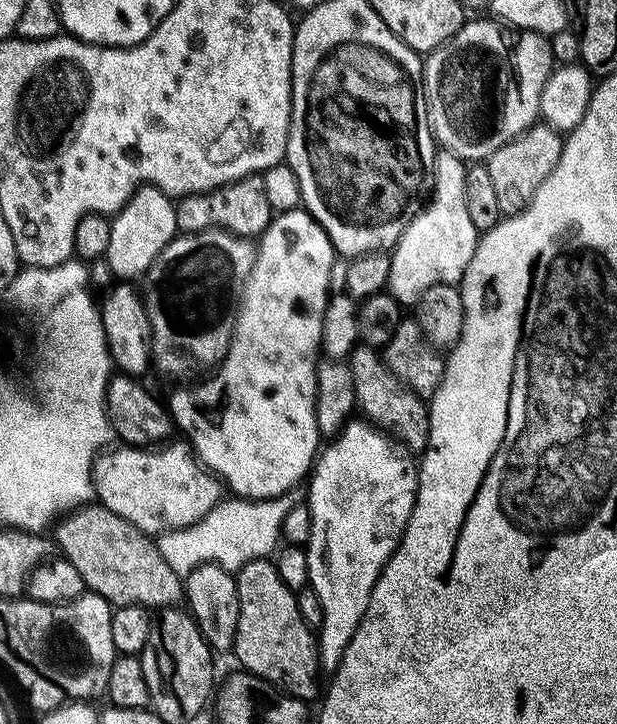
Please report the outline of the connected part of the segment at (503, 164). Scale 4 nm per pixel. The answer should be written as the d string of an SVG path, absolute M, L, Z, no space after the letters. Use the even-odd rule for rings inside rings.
M537 122L510 142L498 146L498 150L487 156L491 185L498 194L498 206L505 217L516 216L527 208L538 186L542 186L550 170L554 170L563 149L564 140L561 133L549 128L543 122Z

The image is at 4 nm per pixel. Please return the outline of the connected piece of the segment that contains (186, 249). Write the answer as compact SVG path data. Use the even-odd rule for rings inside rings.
M225 228L180 232L164 247L152 263L152 290L148 296L146 294L147 312L152 323L152 355L156 368L160 367L168 376L196 378L219 365L228 353L228 344L236 328L236 316L240 312L240 303L244 301L244 288L254 275L252 267L257 267L257 264L253 241L236 236Z

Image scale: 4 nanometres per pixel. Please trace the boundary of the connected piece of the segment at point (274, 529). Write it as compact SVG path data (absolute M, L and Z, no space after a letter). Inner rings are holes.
M284 493L272 499L242 500L226 498L212 507L202 519L188 527L168 529L155 539L162 558L182 578L190 570L205 563L218 564L236 572L246 562L269 557L279 545L281 524L286 514L298 503L293 493Z

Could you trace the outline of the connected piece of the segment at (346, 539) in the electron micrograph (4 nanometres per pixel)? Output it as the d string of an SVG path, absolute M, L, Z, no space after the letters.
M363 418L349 419L344 427L329 440L332 441L329 444L327 441L319 449L318 455L310 469L310 475L306 480L306 485L308 484L306 503L308 506L308 521L310 522L310 538L306 545L306 566L308 567L307 587L309 589L312 588L317 602L320 603L320 632L318 628L320 667L325 673L331 674L335 672L336 667L340 664L340 658L350 638L354 636L354 630L358 628L362 622L362 618L366 614L366 606L370 602L370 594L376 585L377 578L380 576L380 571L384 569L388 559L396 552L396 547L400 544L400 539L404 537L404 532L408 528L408 519L412 517L412 511L416 505L416 491L420 485L420 474L417 461L415 459L411 460L408 457L411 455L397 441L389 438L375 424L370 424Z

